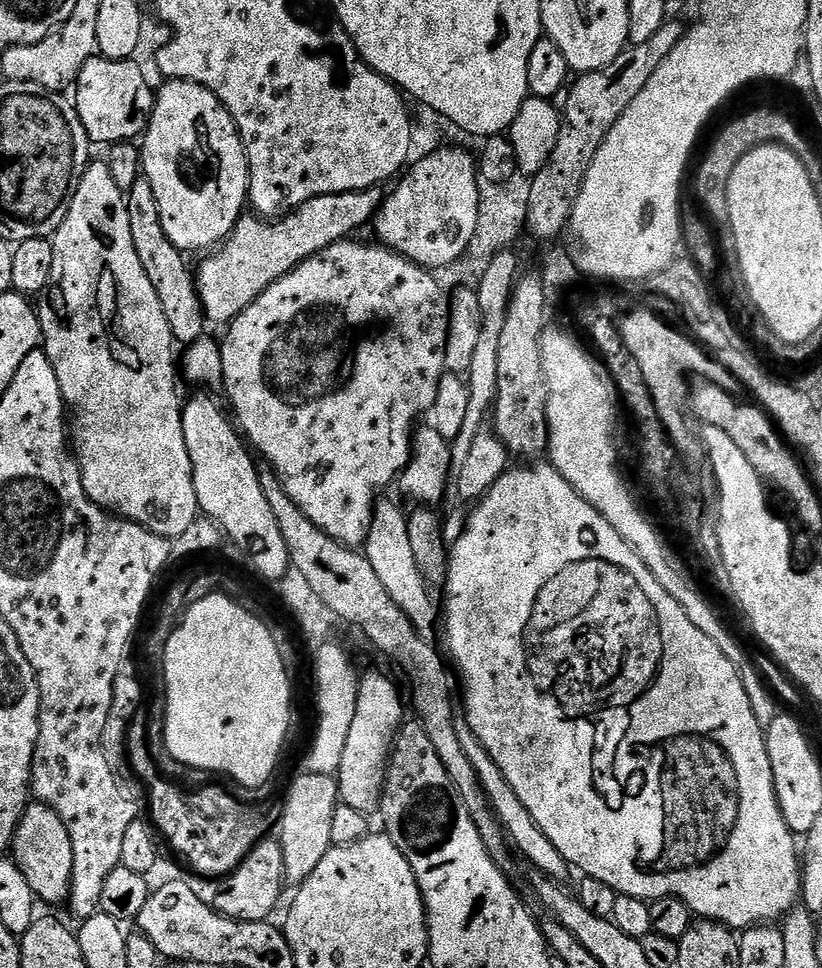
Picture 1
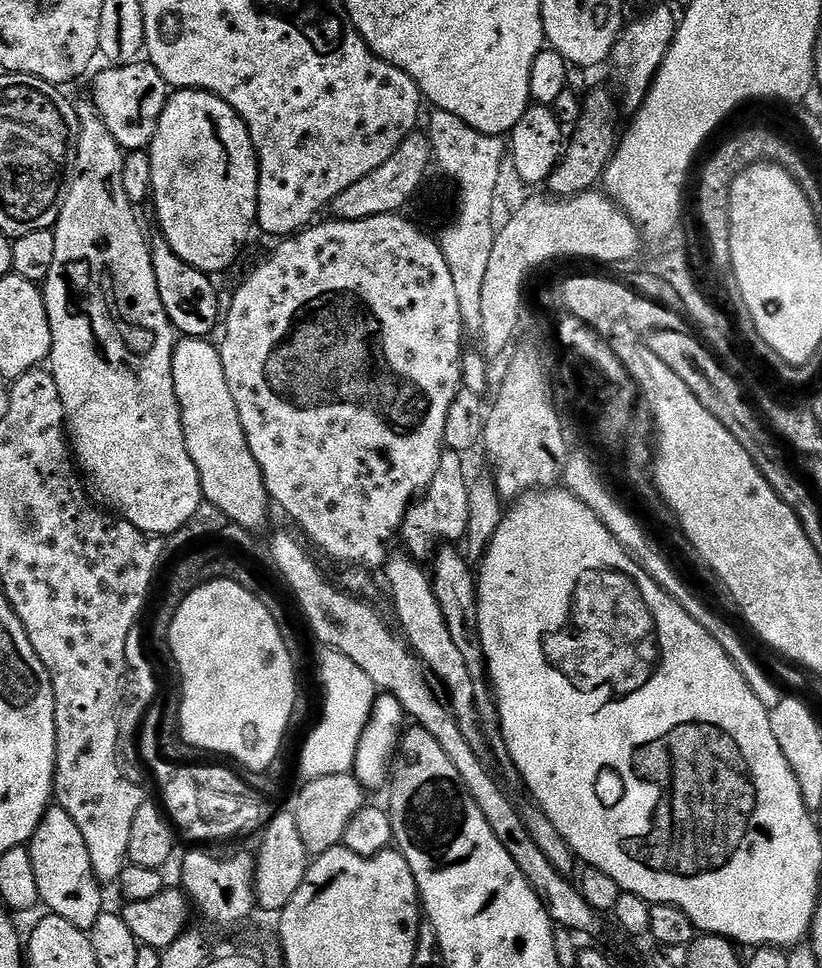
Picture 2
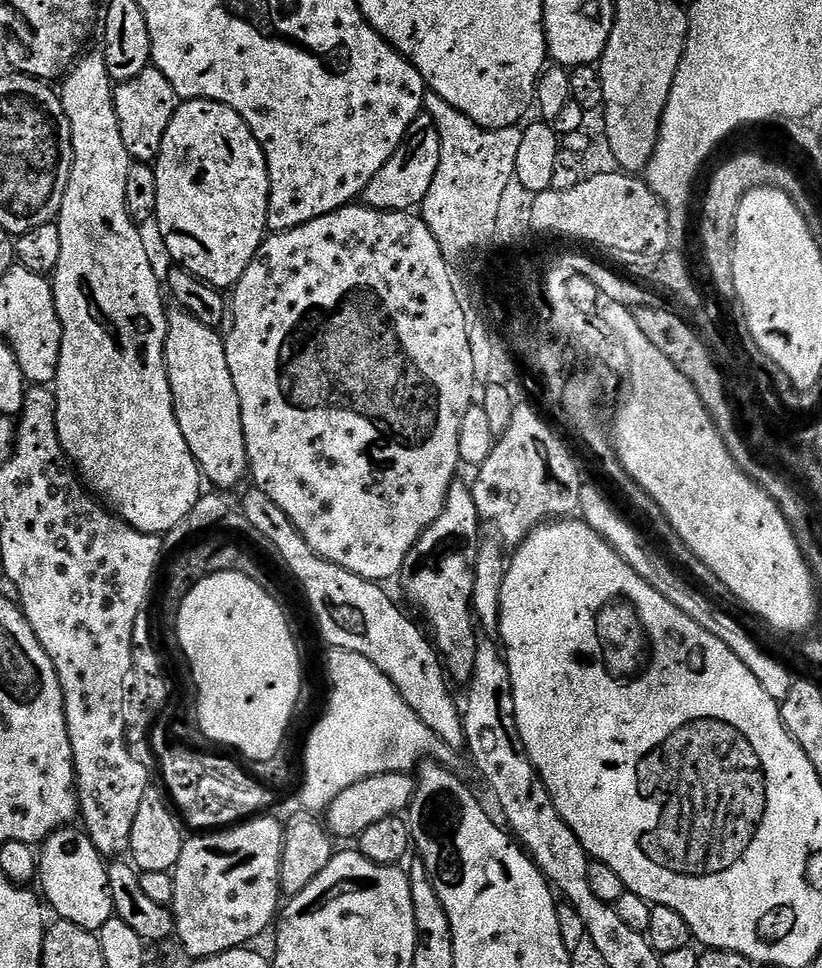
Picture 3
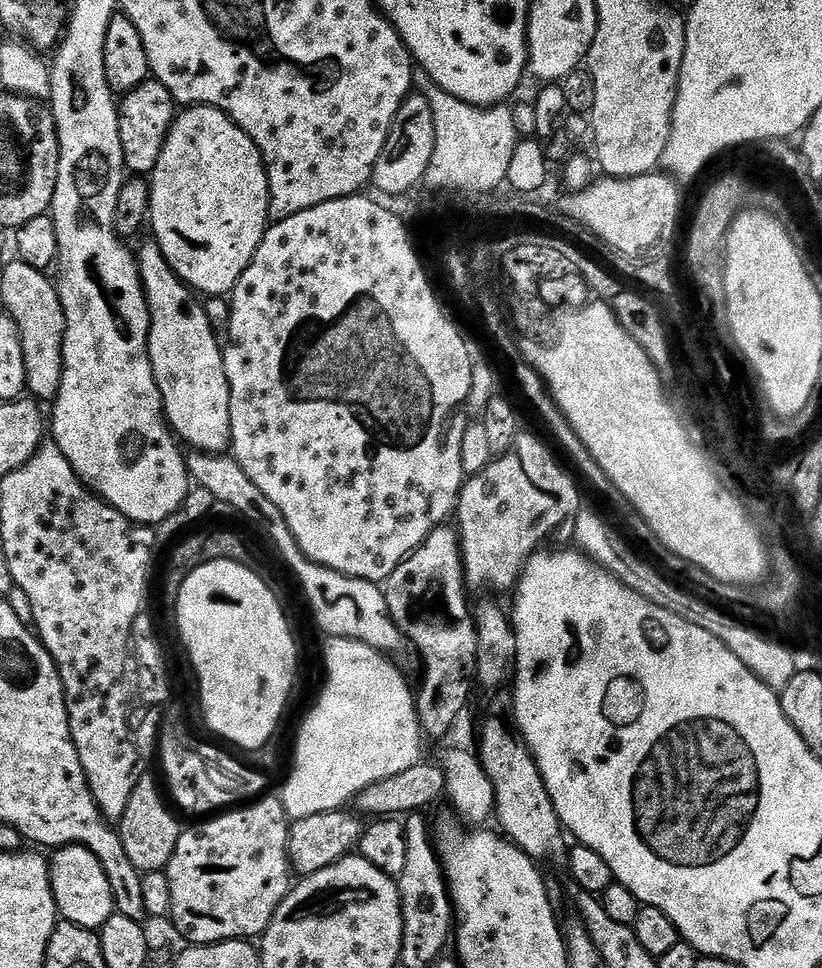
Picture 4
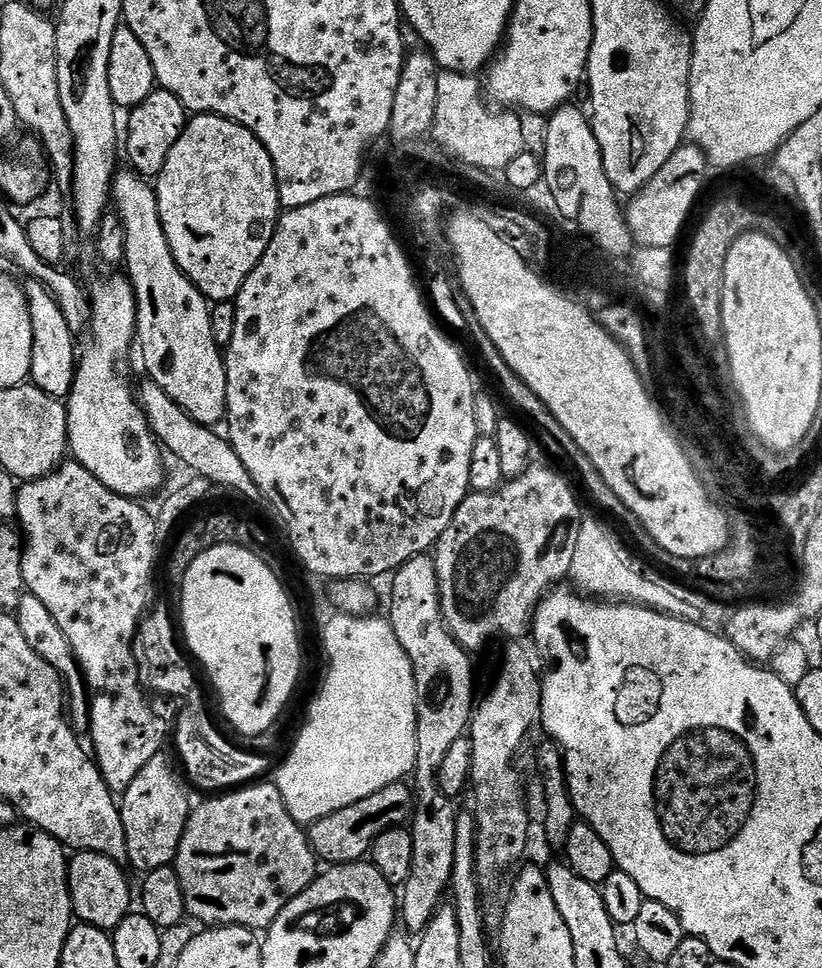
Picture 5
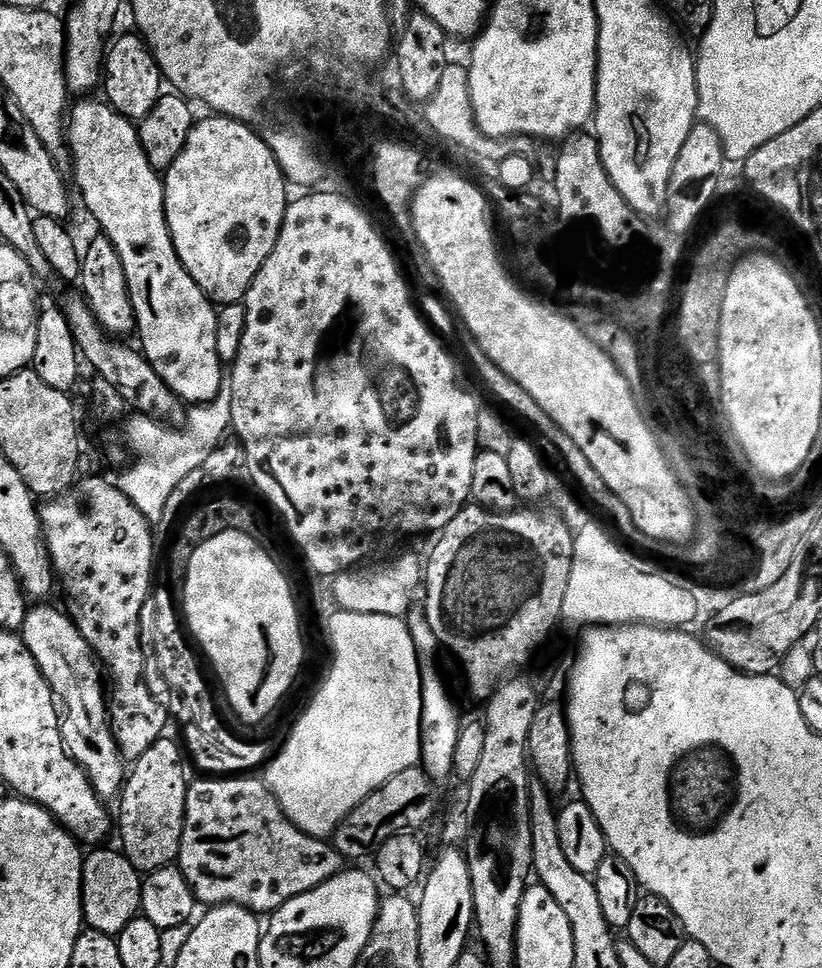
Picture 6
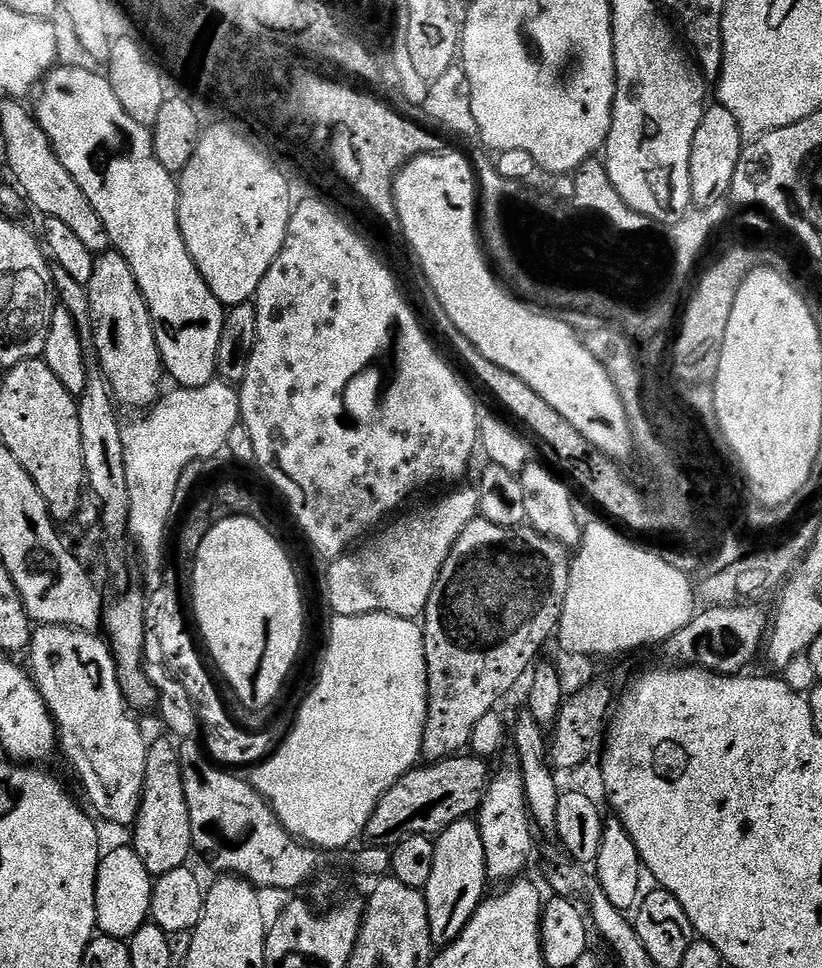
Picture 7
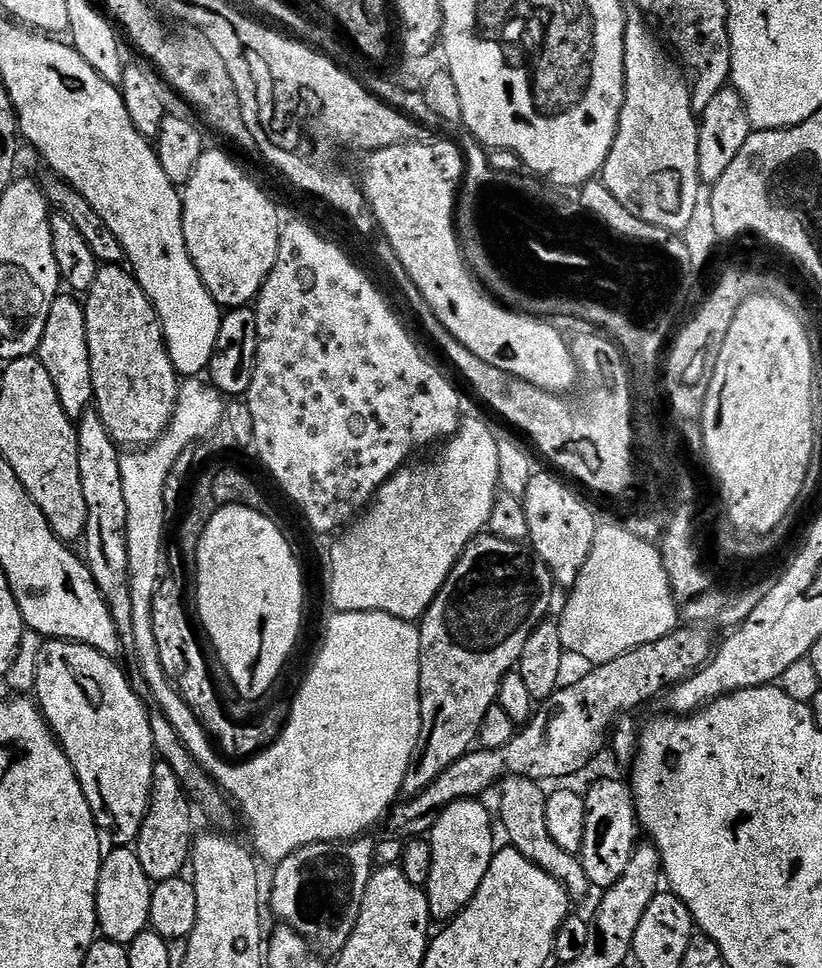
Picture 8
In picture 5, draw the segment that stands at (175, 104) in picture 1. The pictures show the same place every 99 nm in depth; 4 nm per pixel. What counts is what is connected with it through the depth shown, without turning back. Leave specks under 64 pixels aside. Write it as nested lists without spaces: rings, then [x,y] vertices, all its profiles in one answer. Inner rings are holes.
[[[196,114],[189,119],[188,125],[182,130],[182,138],[174,144],[174,150],[170,150],[170,158],[166,158],[166,166],[161,170],[159,176],[155,177],[154,187],[158,198],[158,210],[162,218],[162,226],[166,230],[166,238],[170,242],[170,250],[178,262],[178,266],[187,274],[192,285],[207,296],[212,302],[232,302],[236,295],[242,290],[246,278],[258,266],[262,254],[266,254],[266,246],[270,246],[270,238],[274,238],[276,223],[280,221],[282,209],[280,207],[280,187],[276,181],[276,171],[274,162],[258,142],[258,138],[250,130],[246,130],[242,125],[236,124],[233,120],[227,120],[221,116],[209,116],[207,114]]]

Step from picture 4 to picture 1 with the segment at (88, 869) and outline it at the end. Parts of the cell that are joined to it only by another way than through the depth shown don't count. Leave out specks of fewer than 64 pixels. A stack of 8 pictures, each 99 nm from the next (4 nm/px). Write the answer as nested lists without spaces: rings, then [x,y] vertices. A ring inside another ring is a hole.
[[[34,802],[24,812],[19,827],[16,828],[14,858],[24,869],[31,886],[41,901],[49,900],[56,904],[59,900],[67,901],[72,883],[74,850],[72,833],[65,817],[48,802]]]

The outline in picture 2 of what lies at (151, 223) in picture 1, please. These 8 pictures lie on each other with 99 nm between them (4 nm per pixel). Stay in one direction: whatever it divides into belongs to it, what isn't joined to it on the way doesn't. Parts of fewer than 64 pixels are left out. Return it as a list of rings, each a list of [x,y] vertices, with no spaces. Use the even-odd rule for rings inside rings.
[[[157,239],[151,245],[152,265],[158,282],[158,292],[162,298],[162,306],[170,318],[172,327],[184,338],[208,338],[216,327],[222,324],[222,304],[220,296],[212,285],[213,277],[207,272],[198,270],[182,260],[168,245],[167,240]]]

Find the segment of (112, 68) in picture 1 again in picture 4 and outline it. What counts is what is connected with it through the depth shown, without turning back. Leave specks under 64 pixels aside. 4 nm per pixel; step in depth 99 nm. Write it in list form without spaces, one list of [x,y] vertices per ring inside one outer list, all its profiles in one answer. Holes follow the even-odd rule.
[[[147,78],[137,88],[123,93],[118,107],[118,130],[122,134],[124,167],[132,174],[151,174],[158,166],[158,158],[162,158],[172,121],[178,115],[176,99],[172,97],[170,90],[166,90],[166,86],[162,86],[154,78]]]

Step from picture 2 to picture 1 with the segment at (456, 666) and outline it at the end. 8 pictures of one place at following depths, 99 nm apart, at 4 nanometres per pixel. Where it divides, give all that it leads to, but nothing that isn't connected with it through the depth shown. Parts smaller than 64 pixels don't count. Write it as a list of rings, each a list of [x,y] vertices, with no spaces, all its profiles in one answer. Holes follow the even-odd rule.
[[[377,499],[376,513],[372,516],[372,529],[366,541],[366,555],[374,566],[378,578],[402,610],[410,622],[425,634],[432,634],[442,620],[442,608],[432,597],[426,573],[418,566],[418,558],[414,556],[414,546],[410,546],[410,530],[408,529],[409,513],[403,512],[392,500]],[[477,747],[476,750],[477,752],[473,751],[471,753],[472,765],[476,771],[476,776],[479,777],[480,784],[488,795],[488,801],[492,805],[497,819],[500,820],[510,835],[511,841],[513,838],[519,844],[521,850],[529,856],[539,873],[551,876],[553,880],[567,881],[569,879],[567,877],[568,871],[570,871],[568,860],[562,858],[562,854],[554,846],[554,842],[550,842],[550,838],[546,838],[546,834],[536,825],[530,810],[522,804],[522,798],[518,798],[518,794],[514,792],[500,767],[496,765],[495,757],[489,755],[484,747]]]

